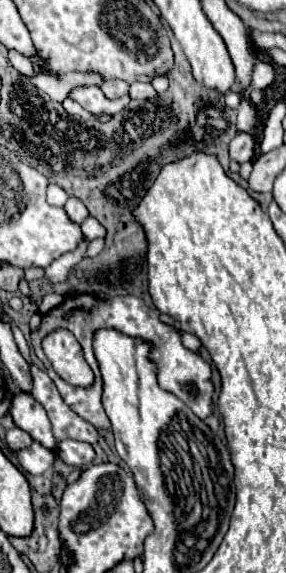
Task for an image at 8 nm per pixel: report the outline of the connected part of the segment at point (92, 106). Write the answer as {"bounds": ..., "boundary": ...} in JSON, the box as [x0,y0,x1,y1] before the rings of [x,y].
{"bounds":[70,87,120,117],"boundary":[[[76,87],[70,93],[70,97],[96,117],[112,115],[112,113],[120,111],[120,99],[114,99],[114,101],[106,99],[104,93],[100,91],[100,87]]]}

